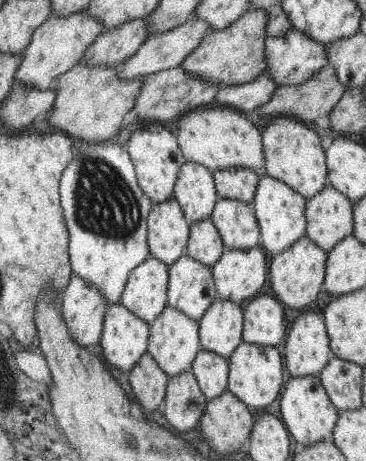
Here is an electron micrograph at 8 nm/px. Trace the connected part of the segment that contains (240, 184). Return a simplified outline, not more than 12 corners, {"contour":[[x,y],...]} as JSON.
{"contour":[[249,167],[215,172],[221,198],[255,200],[257,173]]}

